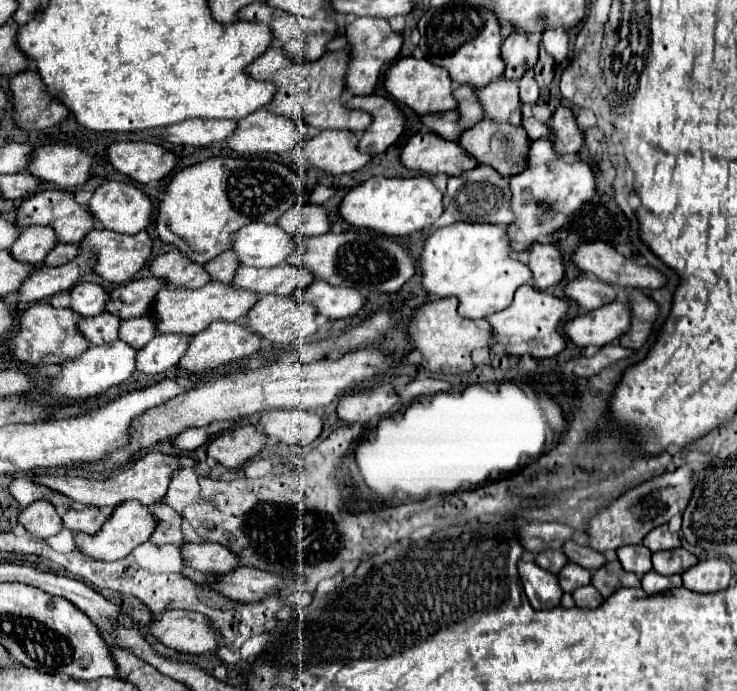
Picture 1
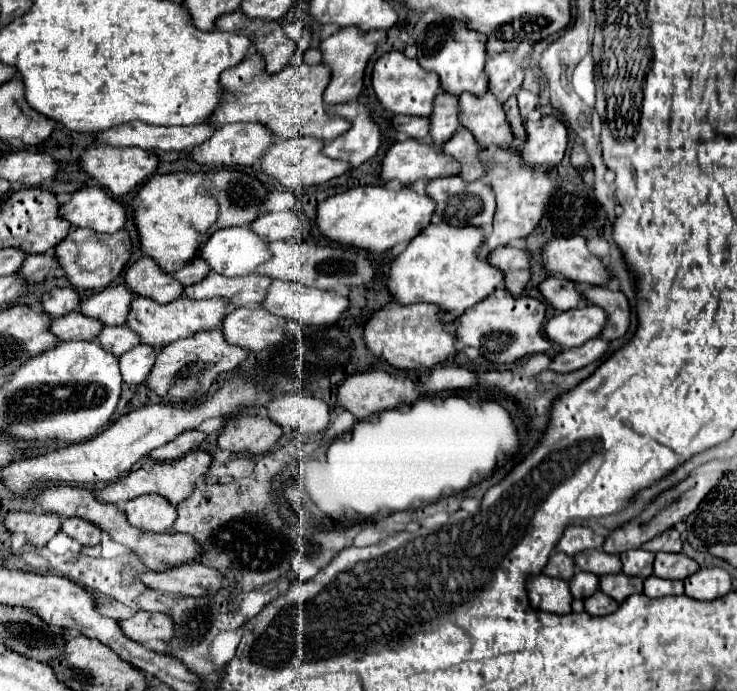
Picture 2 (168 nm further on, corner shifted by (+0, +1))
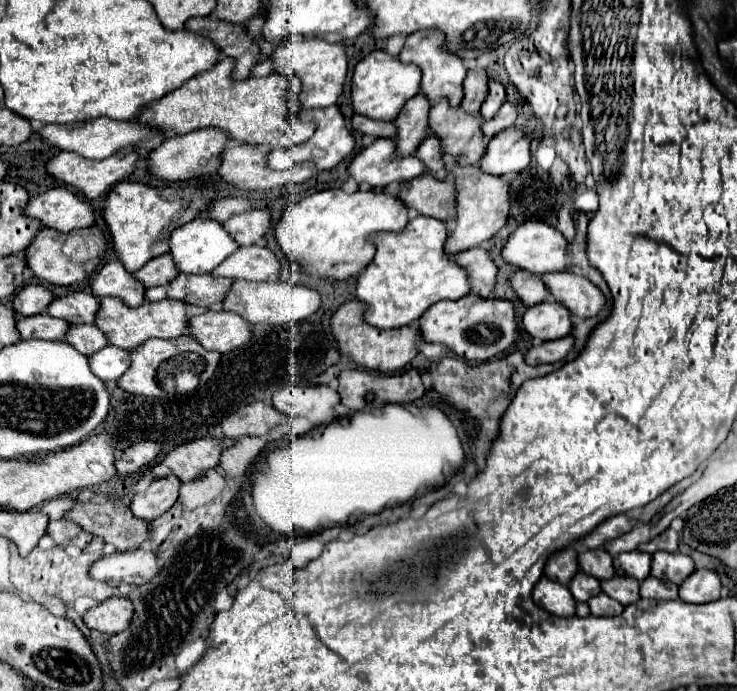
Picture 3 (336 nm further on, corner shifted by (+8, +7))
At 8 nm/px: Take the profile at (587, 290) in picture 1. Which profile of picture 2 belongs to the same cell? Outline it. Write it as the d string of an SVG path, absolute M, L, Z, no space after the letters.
M548 276L540 282L538 290L554 310L572 310L582 304L582 294L578 286L574 282L568 282L566 278Z

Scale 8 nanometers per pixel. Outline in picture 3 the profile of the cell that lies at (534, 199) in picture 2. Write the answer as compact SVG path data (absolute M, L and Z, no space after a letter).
M444 156L444 164L450 170L450 178L456 180L456 188L458 188L456 224L454 224L454 230L448 236L448 242L444 248L446 248L448 256L456 256L462 250L482 246L500 228L506 226L508 214L510 214L510 204L512 204L512 188L504 178L482 172L480 164L460 168L460 164L456 164L456 160L452 160L452 156Z

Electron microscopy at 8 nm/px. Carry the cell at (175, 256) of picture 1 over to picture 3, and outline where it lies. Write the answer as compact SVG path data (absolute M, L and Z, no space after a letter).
M120 260L104 264L92 276L90 288L100 298L104 296L122 298L130 308L144 304L144 292L146 292L144 284L140 284L132 274L128 274L128 270L120 264Z

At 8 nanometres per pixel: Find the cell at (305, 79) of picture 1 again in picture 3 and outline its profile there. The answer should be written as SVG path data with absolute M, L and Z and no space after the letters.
M228 56L222 58L214 68L194 76L178 90L150 104L138 120L144 124L152 124L154 128L160 128L164 132L172 130L176 134L188 134L198 128L216 126L226 130L236 142L282 148L282 138L292 140L292 128L288 122L290 118L288 98L292 96L292 90L294 98L298 96L300 82L296 78L278 76L274 72L262 78L248 78L244 82L236 82L232 78L232 70L234 60Z

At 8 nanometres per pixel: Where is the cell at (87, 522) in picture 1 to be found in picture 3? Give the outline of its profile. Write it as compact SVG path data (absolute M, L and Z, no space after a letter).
M56 520L56 522L50 522L48 526L48 534L54 538L54 542L58 546L68 546L68 544L76 544L80 548L86 548L92 540L92 534L86 532L84 528L80 528L76 522L72 520Z

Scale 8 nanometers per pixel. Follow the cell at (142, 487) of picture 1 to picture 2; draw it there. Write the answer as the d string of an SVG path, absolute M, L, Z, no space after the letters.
M192 450L188 452L184 458L178 458L178 460L172 460L172 462L160 462L160 464L154 464L150 470L134 470L130 472L126 478L114 482L114 484L108 484L102 492L96 492L100 494L100 498L104 498L104 502L126 502L126 500L132 500L132 498L138 498L142 494L162 494L164 498L168 498L172 504L178 504L182 502L184 498L188 498L196 486L196 482L200 478L204 478L208 474L208 468L212 464L212 454L208 452L202 452L202 450Z

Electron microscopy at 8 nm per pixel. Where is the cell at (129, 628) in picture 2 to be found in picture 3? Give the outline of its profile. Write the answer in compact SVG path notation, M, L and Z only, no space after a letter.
M110 598L100 602L96 608L88 610L84 616L84 622L88 628L116 634L124 632L128 624L132 624L132 602L126 598Z

